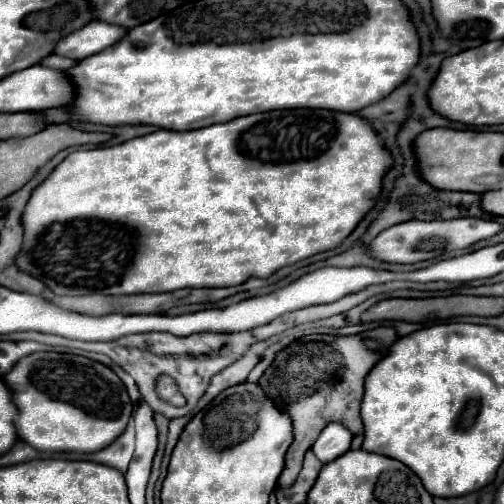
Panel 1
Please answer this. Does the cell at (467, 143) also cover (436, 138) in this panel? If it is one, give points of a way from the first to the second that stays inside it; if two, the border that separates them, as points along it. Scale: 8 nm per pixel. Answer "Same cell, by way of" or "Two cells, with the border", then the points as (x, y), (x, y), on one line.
Same cell, by way of (451, 147)

